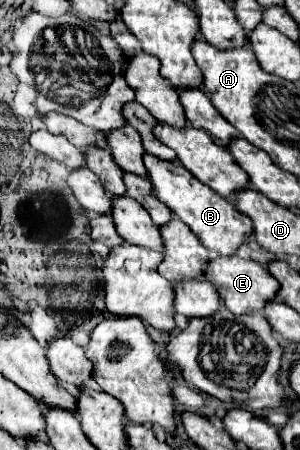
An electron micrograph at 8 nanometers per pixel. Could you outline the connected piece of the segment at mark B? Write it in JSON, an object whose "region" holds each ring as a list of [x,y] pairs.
{"region":[[[144,154],[144,166],[156,198],[164,202],[172,210],[172,214],[178,216],[192,230],[192,234],[196,234],[196,238],[208,248],[212,256],[234,254],[244,236],[252,232],[252,220],[248,216],[240,214],[226,198],[214,194],[214,190],[198,182],[198,178],[194,178],[184,166],[154,158],[152,154]]]}

